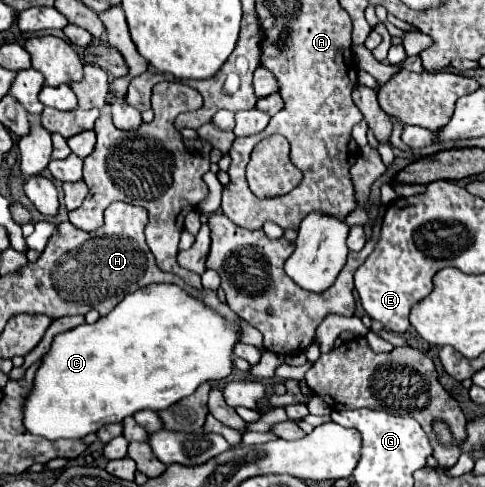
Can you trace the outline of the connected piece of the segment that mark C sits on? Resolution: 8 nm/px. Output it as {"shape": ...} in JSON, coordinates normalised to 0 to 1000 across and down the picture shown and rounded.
{"shape":[[[307,583],[303,591],[287,591],[282,600],[274,600],[270,608],[258,608],[221,649],[208,649],[196,665],[167,665],[134,686],[122,686],[109,698],[105,719],[89,731],[85,739],[85,756],[76,760],[72,772],[72,789],[68,801],[60,809],[60,817],[52,821],[52,858],[47,871],[64,891],[89,895],[97,903],[126,903],[126,899],[175,899],[188,887],[200,887],[208,875],[229,871],[229,867],[249,867],[262,854],[274,854],[287,842],[340,842],[353,830],[369,825],[381,813],[394,813],[410,789],[419,784],[443,784],[443,780],[460,780],[476,768],[480,760],[480,715],[497,694],[497,669],[485,657],[468,657],[460,653],[452,641],[443,641],[439,632],[431,632],[419,616],[406,616],[398,608],[390,608],[373,587],[361,583]]]}

